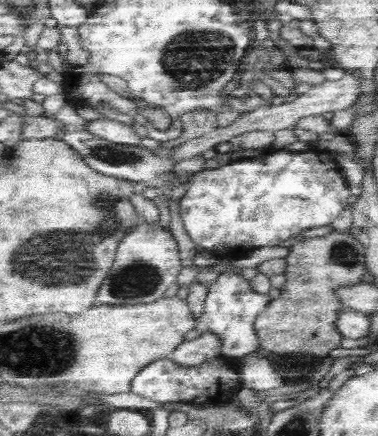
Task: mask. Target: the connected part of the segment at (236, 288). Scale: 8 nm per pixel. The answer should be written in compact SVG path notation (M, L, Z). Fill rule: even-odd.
M236 270L221 272L217 280L208 286L204 314L201 319L207 325L207 329L221 337L221 355L224 358L247 357L250 352L260 347L254 322L270 301L267 294L258 295L252 289L250 282Z

